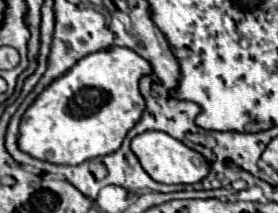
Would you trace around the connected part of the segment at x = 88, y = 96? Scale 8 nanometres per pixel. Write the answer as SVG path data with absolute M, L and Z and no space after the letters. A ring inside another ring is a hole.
M109 47L85 55L27 107L19 123L19 149L57 165L79 165L117 151L127 131L143 115L139 79L147 73L151 73L151 65L129 47Z

